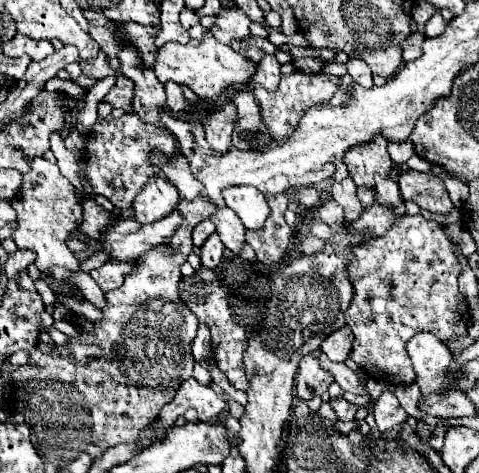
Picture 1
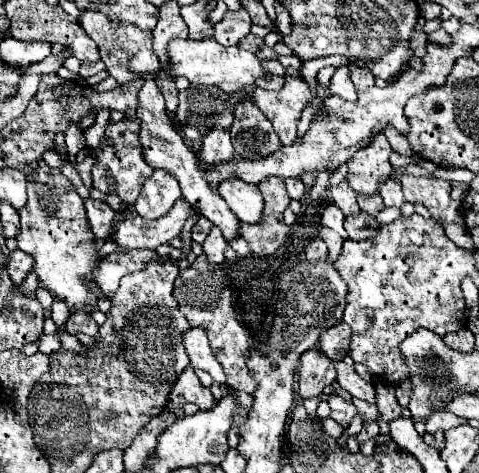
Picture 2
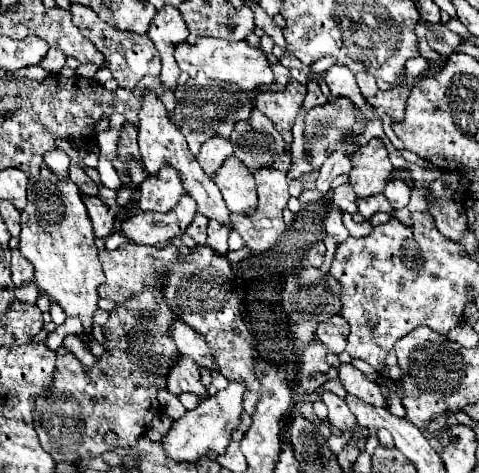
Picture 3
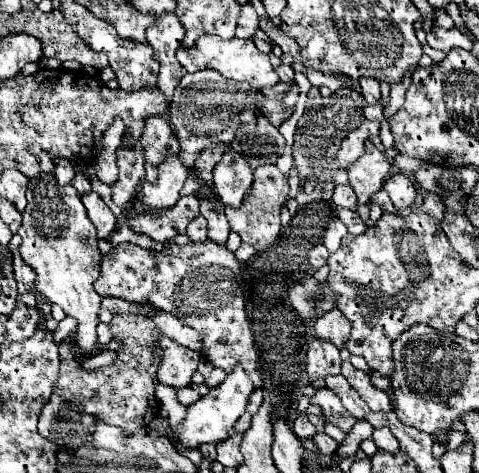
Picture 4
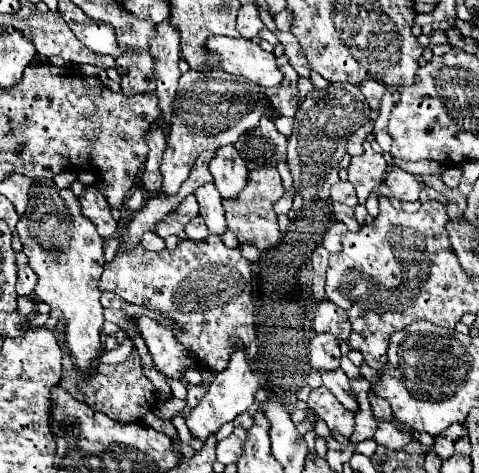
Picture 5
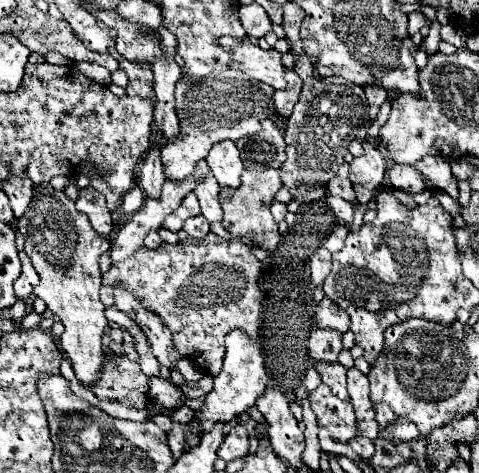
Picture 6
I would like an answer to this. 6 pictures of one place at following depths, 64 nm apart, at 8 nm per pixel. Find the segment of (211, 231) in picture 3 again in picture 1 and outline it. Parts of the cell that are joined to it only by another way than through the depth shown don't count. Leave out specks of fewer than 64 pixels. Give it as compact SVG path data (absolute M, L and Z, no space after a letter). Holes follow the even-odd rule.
M212 234L212 236L204 242L204 246L202 246L200 250L202 250L202 252L200 252L200 262L202 262L204 268L214 270L214 268L222 262L224 244L222 244L222 240L220 240L218 234Z

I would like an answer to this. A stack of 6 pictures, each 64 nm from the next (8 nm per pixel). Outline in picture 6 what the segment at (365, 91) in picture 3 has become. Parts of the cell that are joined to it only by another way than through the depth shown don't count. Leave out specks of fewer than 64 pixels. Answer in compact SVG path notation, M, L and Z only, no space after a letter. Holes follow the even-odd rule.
M364 86L364 92L366 92L368 104L370 104L370 118L376 120L380 104L388 98L388 92L384 92L384 88L380 88L380 86Z

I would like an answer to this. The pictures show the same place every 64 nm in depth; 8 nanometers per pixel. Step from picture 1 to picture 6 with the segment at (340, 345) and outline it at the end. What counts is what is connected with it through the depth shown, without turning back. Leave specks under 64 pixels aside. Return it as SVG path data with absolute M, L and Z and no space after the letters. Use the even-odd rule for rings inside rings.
M324 298L316 306L316 326L318 328L332 328L332 330L346 334L350 330L350 318L338 304L334 304L330 298Z

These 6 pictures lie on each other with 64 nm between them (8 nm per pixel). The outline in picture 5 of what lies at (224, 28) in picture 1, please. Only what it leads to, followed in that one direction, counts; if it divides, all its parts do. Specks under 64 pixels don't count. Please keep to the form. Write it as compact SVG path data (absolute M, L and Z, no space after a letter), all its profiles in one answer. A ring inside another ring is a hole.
M244 4L238 12L238 32L244 38L256 38L258 32L264 28L256 4Z

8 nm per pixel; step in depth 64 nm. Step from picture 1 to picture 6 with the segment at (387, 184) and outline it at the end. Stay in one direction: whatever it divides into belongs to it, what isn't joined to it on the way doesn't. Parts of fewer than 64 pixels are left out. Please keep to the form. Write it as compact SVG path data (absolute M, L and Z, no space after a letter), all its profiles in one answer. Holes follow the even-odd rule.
M394 164L388 170L388 180L392 188L404 190L404 192L412 192L412 194L420 194L426 190L426 182L422 180L422 176L412 168L412 166L404 166L404 164Z

